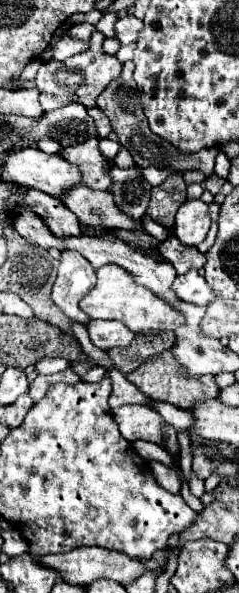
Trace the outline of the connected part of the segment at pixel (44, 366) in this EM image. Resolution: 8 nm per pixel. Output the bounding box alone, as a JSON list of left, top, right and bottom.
[35,358,69,374]

